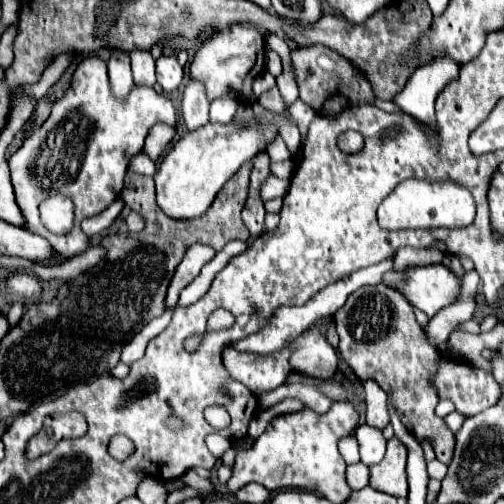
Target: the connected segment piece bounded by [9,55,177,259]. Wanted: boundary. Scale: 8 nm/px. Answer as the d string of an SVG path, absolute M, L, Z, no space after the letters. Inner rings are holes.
M97 55L83 57L71 77L69 89L61 99L53 103L47 121L29 137L25 137L23 145L9 157L15 201L25 217L23 229L47 237L56 252L63 258L69 259L87 251L91 247L91 239L81 231L79 221L101 213L121 195L127 163L133 155L141 151L149 127L157 121L175 125L177 115L171 99L155 93L151 87L133 87L131 97L119 103L109 91L107 63ZM41 153L57 153L57 169L49 169L49 173L57 177L57 193L61 191L75 205L77 225L67 235L55 235L47 231L39 221L41 185L37 185L37 177L33 177L33 161L37 161ZM59 171L75 171L75 177L59 187Z

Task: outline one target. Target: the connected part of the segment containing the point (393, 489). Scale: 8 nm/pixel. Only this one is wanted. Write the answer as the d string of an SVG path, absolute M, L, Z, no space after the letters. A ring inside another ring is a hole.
M393 437L387 443L387 455L379 465L369 467L369 485L377 491L389 493L393 497L407 497L407 475L405 473L405 457L407 447L405 443Z

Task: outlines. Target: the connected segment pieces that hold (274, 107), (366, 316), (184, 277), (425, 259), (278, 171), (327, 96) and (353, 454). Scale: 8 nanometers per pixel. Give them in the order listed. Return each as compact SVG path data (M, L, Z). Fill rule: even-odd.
M277 87L265 91L265 93L259 97L259 103L261 103L265 109L275 111L275 113L283 113L283 111L285 111L285 105L283 105L283 101L281 101L281 95L279 95Z
M365 285L357 289L357 293L349 295L345 305L335 313L335 323L337 323L337 333L339 333L339 353L347 361L349 369L359 381L373 379L377 381L383 391L393 395L393 405L403 421L403 425L413 431L415 437L419 439L431 439L435 455L441 463L449 463L453 459L451 449L455 449L455 435L445 427L443 419L435 415L435 407L439 403L437 391L433 385L429 385L429 379L435 375L435 361L437 361L437 349L427 343L411 305L405 301L405 297L393 289L387 289L385 285Z
M195 243L195 245L191 245L191 247L187 249L183 261L177 265L175 275L173 275L171 283L169 283L167 299L165 299L167 309L173 307L173 305L177 303L177 299L179 299L179 291L181 291L183 287L187 287L187 285L189 285L189 283L201 273L203 265L209 263L213 257L215 257L215 249L209 247L209 245Z
M403 247L394 258L394 271L403 271L408 267L421 267L440 264L444 254L437 249L415 249Z
M291 159L281 161L281 163L271 163L271 173L277 175L279 179L291 179L293 171L295 171L295 163Z
M323 45L297 47L291 51L291 61L293 61L293 73L297 77L299 99L309 107L313 107L319 115L335 119L345 109L375 103L373 87L369 85L369 79L363 73L359 73L359 69L349 59L341 57L329 47Z
M347 435L339 441L339 453L347 465L359 463L359 443L357 443L355 435Z

